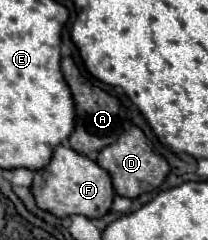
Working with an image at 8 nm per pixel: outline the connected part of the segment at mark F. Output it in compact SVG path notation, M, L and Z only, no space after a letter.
M57 146L51 162L35 172L31 194L37 202L37 206L45 212L51 212L53 216L65 218L73 214L81 214L87 218L101 218L109 212L109 206L113 202L113 186L109 174L97 166L97 162L89 160L83 154L77 154L69 146Z

